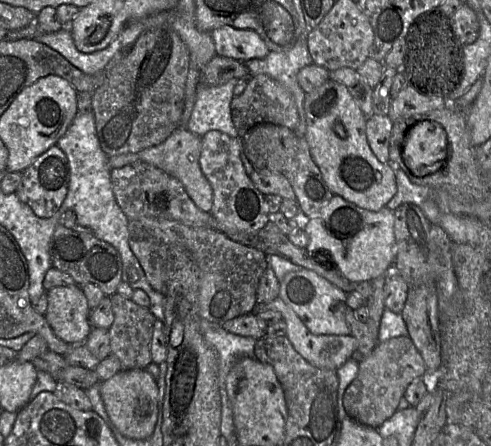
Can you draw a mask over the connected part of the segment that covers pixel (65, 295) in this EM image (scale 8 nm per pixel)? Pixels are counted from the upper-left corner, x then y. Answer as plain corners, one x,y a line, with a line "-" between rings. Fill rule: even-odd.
78,284
58,286
47,291
47,311
44,315
55,335
70,345
85,343
92,326
89,321
90,308
82,287

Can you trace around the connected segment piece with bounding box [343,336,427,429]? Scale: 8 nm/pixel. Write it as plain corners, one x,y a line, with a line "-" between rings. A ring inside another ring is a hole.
408,336
379,342
372,353
359,362
358,374
343,395
344,411
356,423
378,429
398,410
407,387
414,380
424,378
426,373
425,362

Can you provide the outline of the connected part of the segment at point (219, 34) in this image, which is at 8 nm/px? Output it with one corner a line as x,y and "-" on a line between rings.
222,26
210,32
216,54
242,62
266,57
270,50
263,39
253,30

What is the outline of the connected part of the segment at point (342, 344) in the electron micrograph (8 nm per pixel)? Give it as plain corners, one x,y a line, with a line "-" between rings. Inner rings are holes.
278,297
268,303
257,303
258,311
275,310
282,314
287,325
286,337
294,349
311,365
327,370
337,371
353,353
357,351
357,340
352,335
314,335
312,334
297,314

